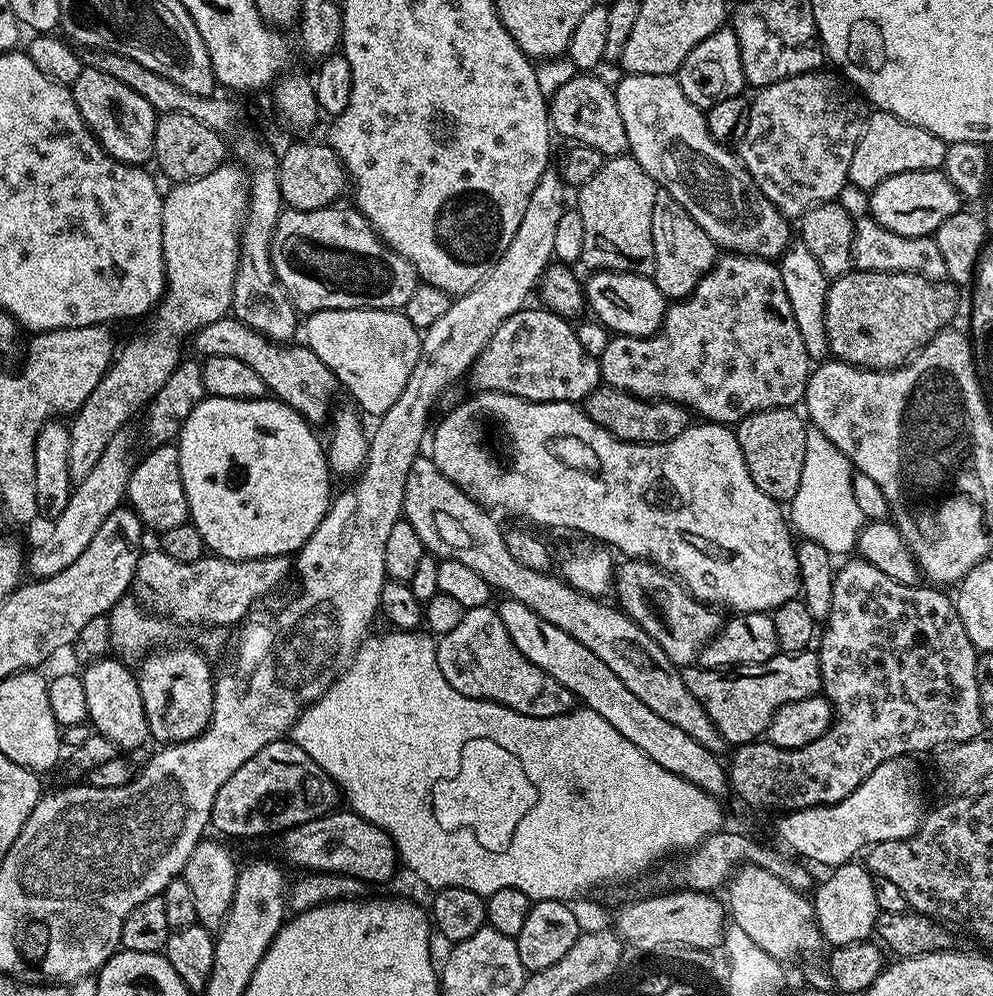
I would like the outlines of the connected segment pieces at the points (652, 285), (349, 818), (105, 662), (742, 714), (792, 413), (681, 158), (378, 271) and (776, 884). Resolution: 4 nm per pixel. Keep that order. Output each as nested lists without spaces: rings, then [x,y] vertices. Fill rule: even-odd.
[[[593,271],[587,281],[583,281],[584,298],[587,307],[592,307],[591,315],[599,320],[609,333],[621,336],[654,336],[660,331],[664,323],[664,309],[666,298],[662,290],[658,290],[655,280],[651,276],[639,276],[629,272],[598,272]]]
[[[333,810],[322,818],[302,822],[297,828],[279,833],[280,852],[285,865],[293,864],[308,872],[339,872],[341,876],[353,876],[365,885],[384,884],[398,868],[398,853],[392,835],[374,822],[366,822],[351,810]]]
[[[105,658],[94,660],[82,672],[86,686],[86,710],[91,727],[99,735],[110,738],[117,749],[136,748],[143,740],[149,739],[146,710],[142,706],[140,681],[137,673],[127,668],[125,661],[120,658]],[[96,727],[96,728],[95,728]]]
[[[815,651],[777,654],[761,664],[739,664],[736,668],[683,669],[686,690],[702,702],[706,714],[732,746],[759,741],[767,733],[772,715],[790,702],[810,698],[821,691],[820,658]]]
[[[795,407],[762,410],[750,414],[734,428],[738,446],[742,446],[746,470],[750,470],[750,478],[754,478],[754,486],[777,502],[790,502],[794,494],[798,494],[798,486],[802,482],[809,425],[796,411]]]
[[[628,74],[623,78],[625,80],[615,85],[614,91],[622,122],[626,126],[630,155],[640,163],[642,170],[646,170],[646,174],[650,174],[663,191],[669,192],[721,249],[729,253],[741,252],[743,256],[760,256],[770,261],[783,256],[794,236],[793,229],[792,232],[788,229],[789,221],[761,194],[760,187],[744,169],[739,155],[710,138],[705,113],[697,104],[690,102],[686,94],[682,94],[679,79],[675,75],[654,74]]]
[[[329,206],[309,212],[281,211],[272,235],[274,274],[288,292],[297,313],[331,308],[391,308],[403,310],[414,294],[416,268],[388,247],[355,207]]]
[[[745,864],[729,879],[726,885],[726,908],[730,913],[730,920],[745,932],[747,943],[755,944],[760,952],[773,956],[775,960],[787,962],[795,958],[799,952],[812,952],[822,944],[820,928],[816,925],[816,909],[813,901],[805,893],[795,892],[782,878],[770,874],[770,870],[762,870],[753,864]]]

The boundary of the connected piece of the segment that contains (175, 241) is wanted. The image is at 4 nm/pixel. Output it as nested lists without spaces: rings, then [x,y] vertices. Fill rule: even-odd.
[[[226,162],[218,170],[206,174],[202,178],[185,180],[167,189],[162,206],[162,254],[164,255],[164,295],[156,305],[147,321],[148,329],[140,332],[124,349],[115,353],[112,367],[94,386],[94,394],[86,398],[83,406],[75,412],[68,424],[70,434],[70,458],[68,470],[73,485],[80,484],[94,470],[98,458],[102,458],[102,450],[125,427],[124,423],[135,414],[136,410],[155,396],[157,390],[170,378],[182,359],[180,347],[185,347],[192,333],[202,326],[210,326],[210,322],[218,322],[218,318],[229,315],[232,307],[232,291],[234,290],[234,274],[238,270],[238,250],[240,249],[240,226],[242,213],[248,207],[248,189],[246,176],[235,163]]]

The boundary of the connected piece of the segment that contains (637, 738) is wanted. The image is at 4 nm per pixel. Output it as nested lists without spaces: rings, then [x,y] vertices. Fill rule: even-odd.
[[[507,598],[501,601],[498,611],[502,626],[506,626],[510,642],[518,646],[518,650],[531,664],[566,686],[566,690],[570,690],[583,707],[594,710],[594,714],[602,714],[602,718],[606,718],[606,722],[610,722],[610,726],[614,726],[614,730],[618,730],[618,734],[622,734],[626,742],[634,742],[634,746],[638,746],[638,750],[642,750],[646,758],[658,762],[658,766],[670,770],[670,774],[678,774],[683,780],[698,786],[711,796],[724,798],[724,795],[729,795],[726,764],[725,761],[720,761],[721,757],[717,753],[706,750],[702,742],[694,742],[690,734],[685,734],[678,730],[678,726],[666,722],[666,718],[654,714],[654,710],[650,710],[646,702],[638,702],[638,697],[630,694],[622,678],[618,678],[618,674],[614,674],[614,670],[610,670],[610,666],[606,666],[606,662],[598,658],[598,654],[586,650],[586,646],[582,646],[578,638],[570,638],[566,630],[558,630],[558,626],[546,622],[546,618],[534,614],[530,606],[522,606],[522,602]]]

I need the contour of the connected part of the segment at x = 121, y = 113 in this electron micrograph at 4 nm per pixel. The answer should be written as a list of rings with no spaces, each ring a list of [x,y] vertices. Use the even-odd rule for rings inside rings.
[[[85,67],[78,82],[70,87],[89,133],[95,136],[96,143],[107,156],[113,156],[123,164],[137,166],[147,165],[147,160],[149,163],[153,159],[152,143],[158,114],[142,94],[134,94],[134,90],[130,90],[130,86],[122,86],[118,78],[110,78],[110,74],[102,74],[102,70],[89,67]]]

